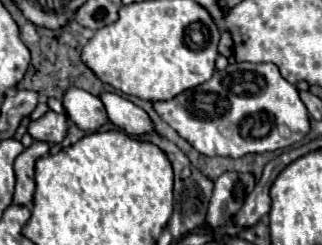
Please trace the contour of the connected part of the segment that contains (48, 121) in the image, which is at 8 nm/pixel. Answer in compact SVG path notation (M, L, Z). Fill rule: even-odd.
M48 111L42 119L30 121L28 133L38 141L60 143L68 133L68 117L66 117L66 113Z

